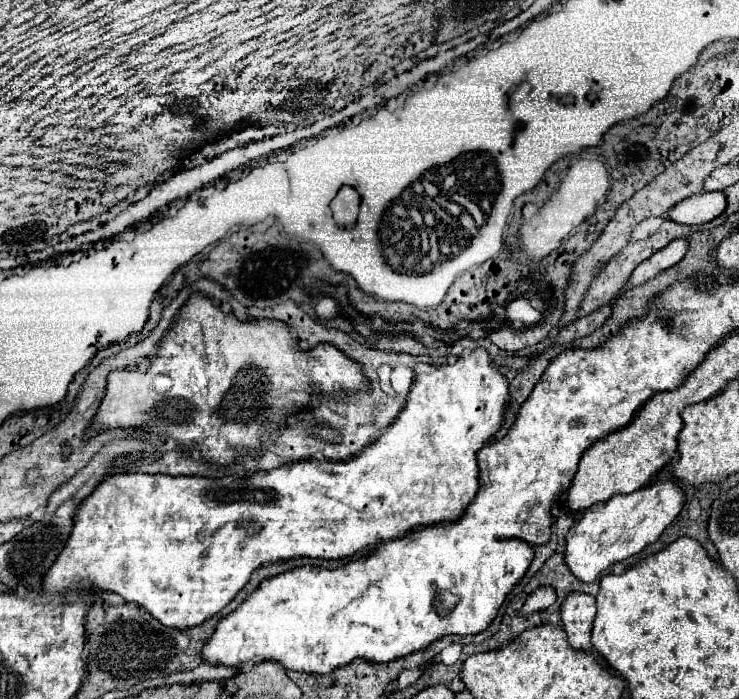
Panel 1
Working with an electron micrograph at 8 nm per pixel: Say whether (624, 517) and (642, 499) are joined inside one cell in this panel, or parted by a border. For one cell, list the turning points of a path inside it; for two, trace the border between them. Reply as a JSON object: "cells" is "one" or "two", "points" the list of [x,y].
{"cells":"one","points":[[632,516]]}

